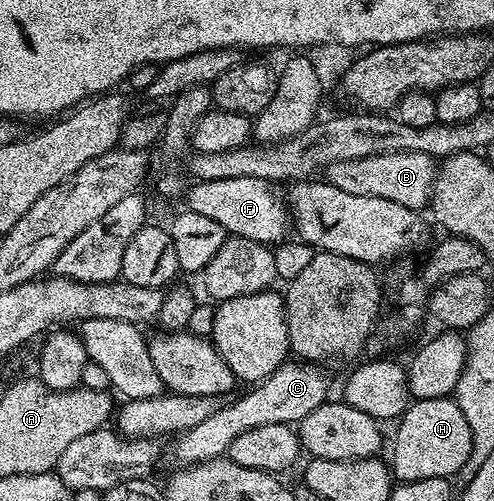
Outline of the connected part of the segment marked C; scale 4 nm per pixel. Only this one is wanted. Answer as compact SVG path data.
M288 361L282 363L269 377L254 384L240 399L228 402L225 409L213 413L213 417L193 425L174 440L175 459L179 465L196 465L226 456L229 445L245 433L245 429L257 429L257 425L298 425L313 409L328 402L327 375L322 366L314 362Z

